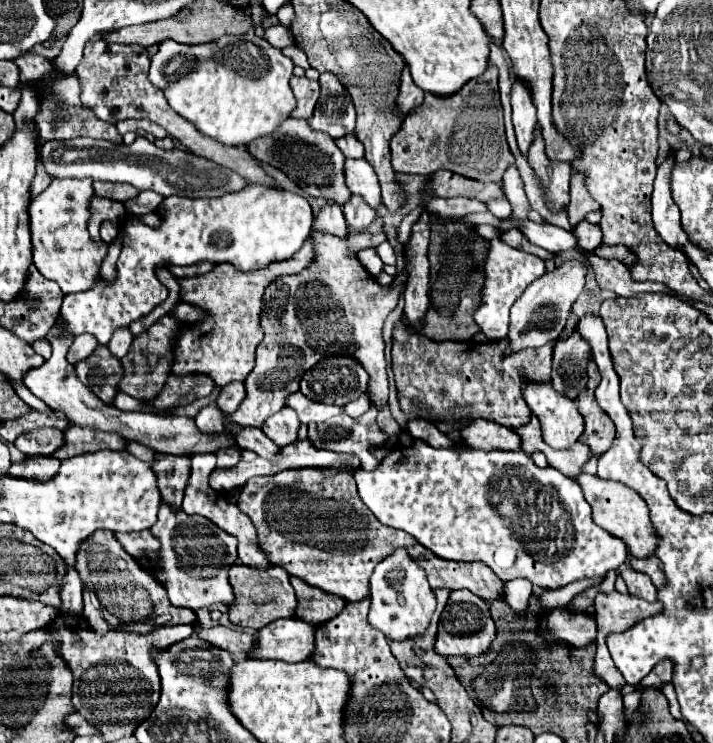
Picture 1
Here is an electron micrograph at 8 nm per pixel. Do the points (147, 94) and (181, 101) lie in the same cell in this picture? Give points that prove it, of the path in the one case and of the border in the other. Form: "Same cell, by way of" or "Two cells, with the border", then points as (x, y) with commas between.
Two cells, with the border (150, 56), (149, 81), (165, 94), (165, 99), (167, 99), (169, 105), (203, 135)

